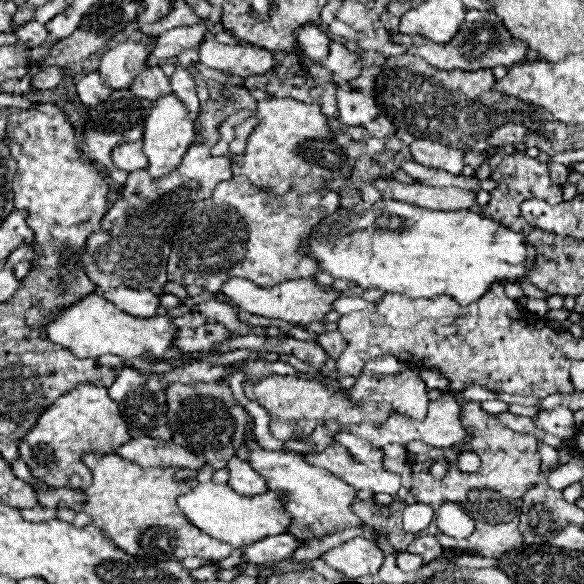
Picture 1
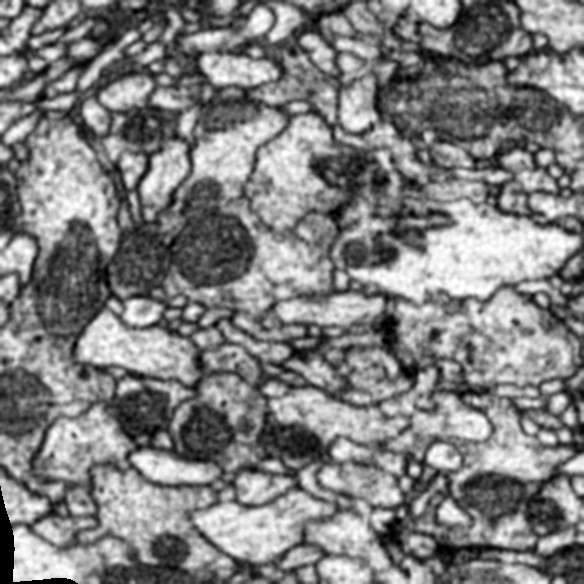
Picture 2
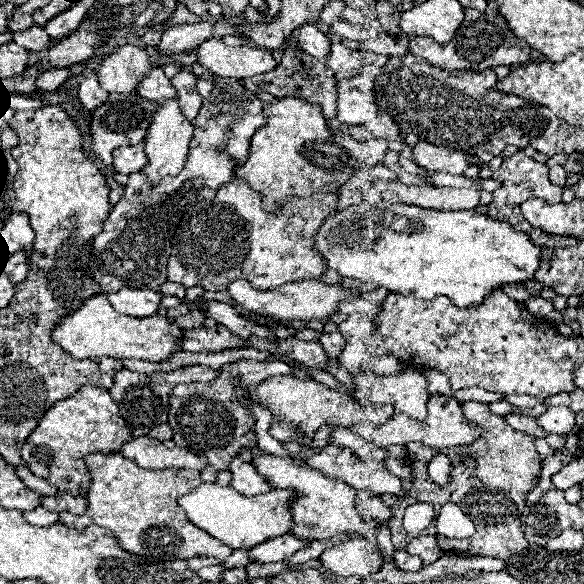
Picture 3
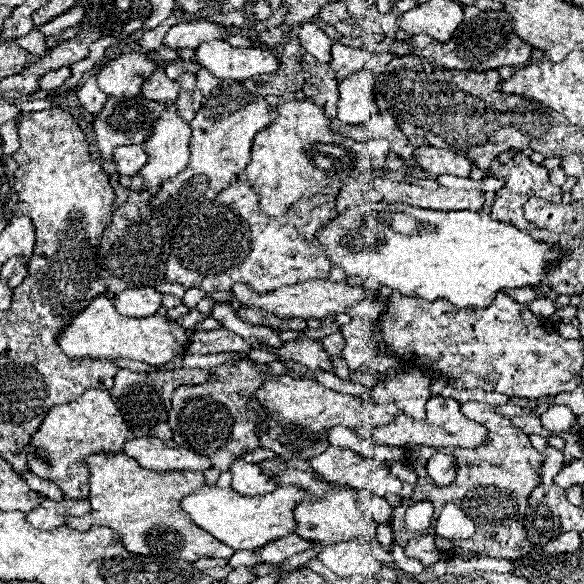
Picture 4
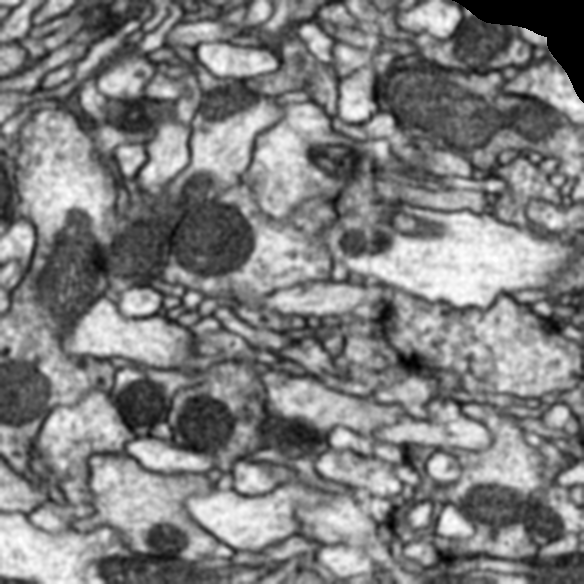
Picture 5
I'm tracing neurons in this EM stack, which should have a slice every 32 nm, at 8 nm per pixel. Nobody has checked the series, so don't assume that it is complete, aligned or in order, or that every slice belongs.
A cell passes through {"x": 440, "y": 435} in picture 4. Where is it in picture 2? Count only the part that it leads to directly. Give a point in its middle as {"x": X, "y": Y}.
{"x": 452, "y": 418}

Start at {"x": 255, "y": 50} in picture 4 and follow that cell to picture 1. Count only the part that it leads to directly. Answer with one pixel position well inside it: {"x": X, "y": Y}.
{"x": 244, "y": 61}

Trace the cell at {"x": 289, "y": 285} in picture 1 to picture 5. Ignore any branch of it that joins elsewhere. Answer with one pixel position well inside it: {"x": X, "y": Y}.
{"x": 310, "y": 299}

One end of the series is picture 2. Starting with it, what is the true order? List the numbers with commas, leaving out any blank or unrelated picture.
2, 5, 4, 3, 1

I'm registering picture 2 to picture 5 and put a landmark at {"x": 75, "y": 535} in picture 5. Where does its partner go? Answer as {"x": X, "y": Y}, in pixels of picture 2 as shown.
{"x": 76, "y": 545}

